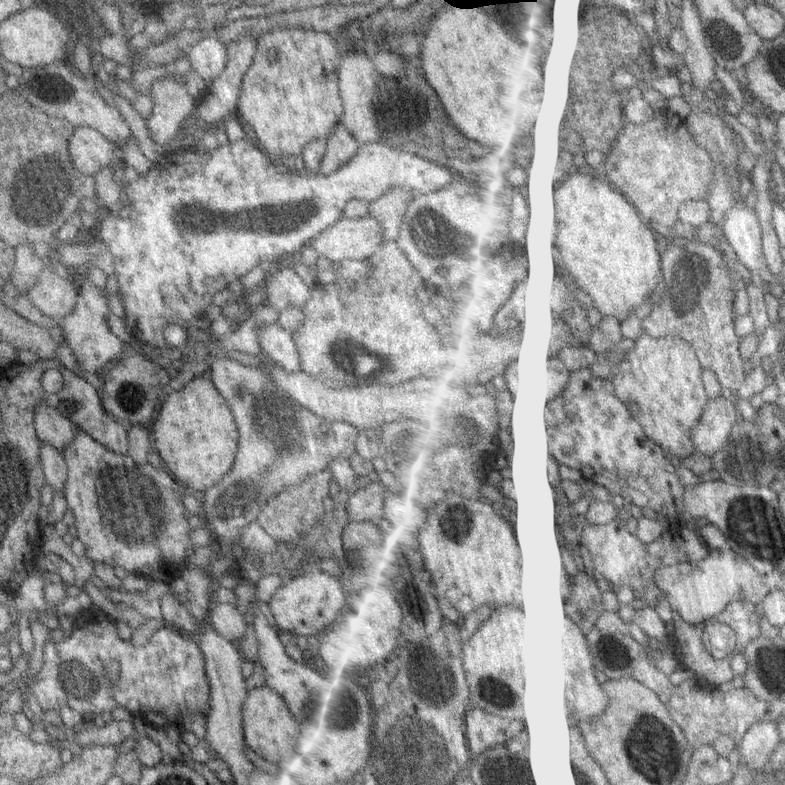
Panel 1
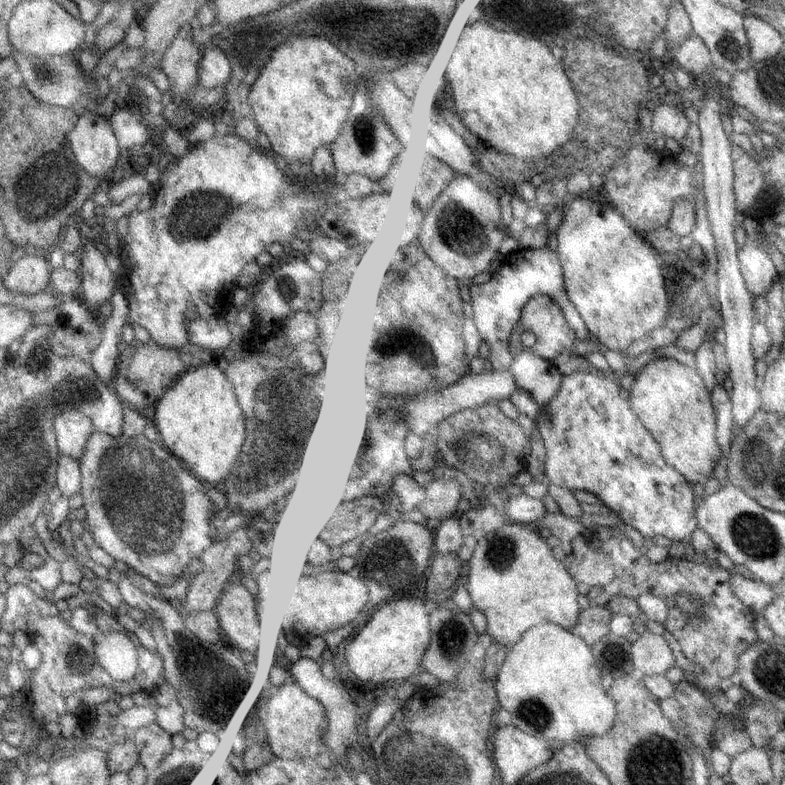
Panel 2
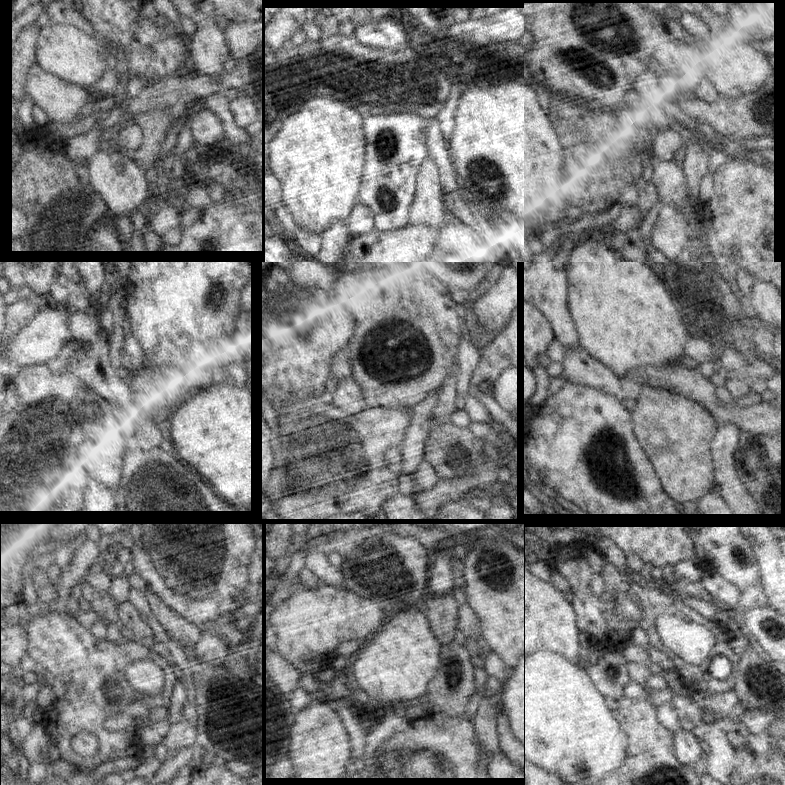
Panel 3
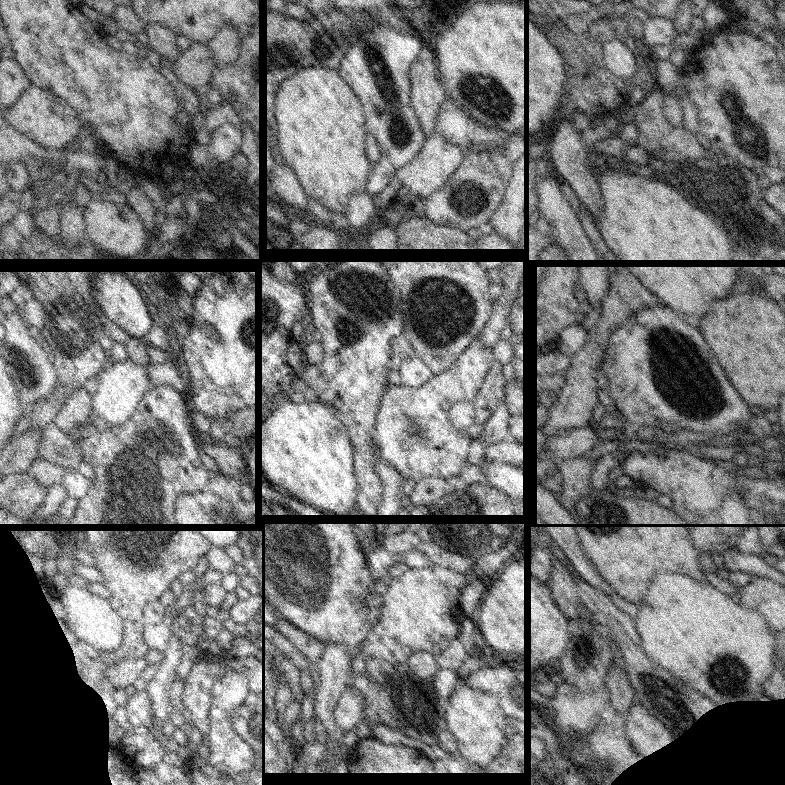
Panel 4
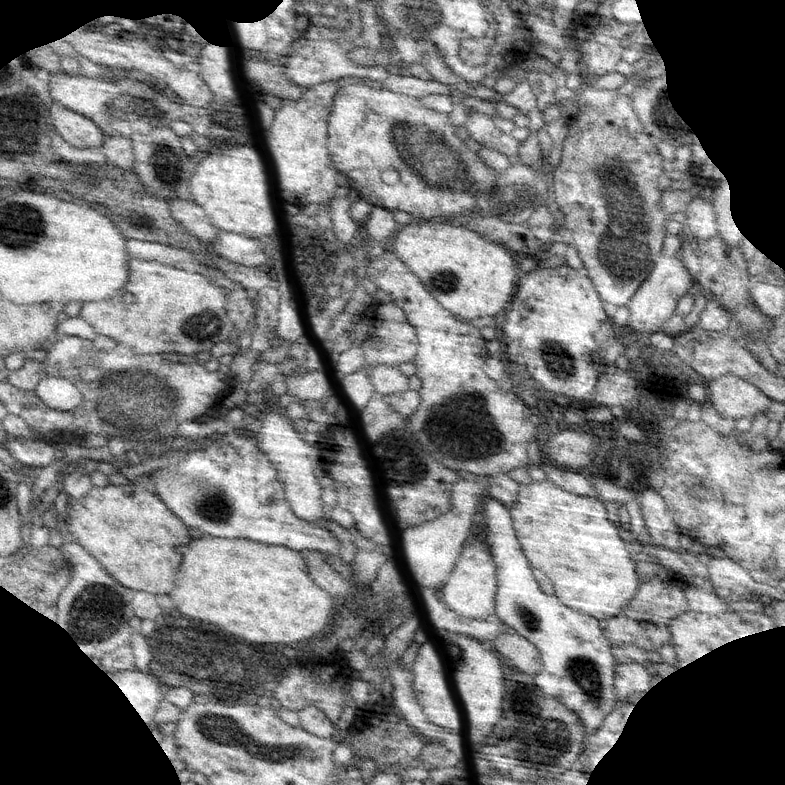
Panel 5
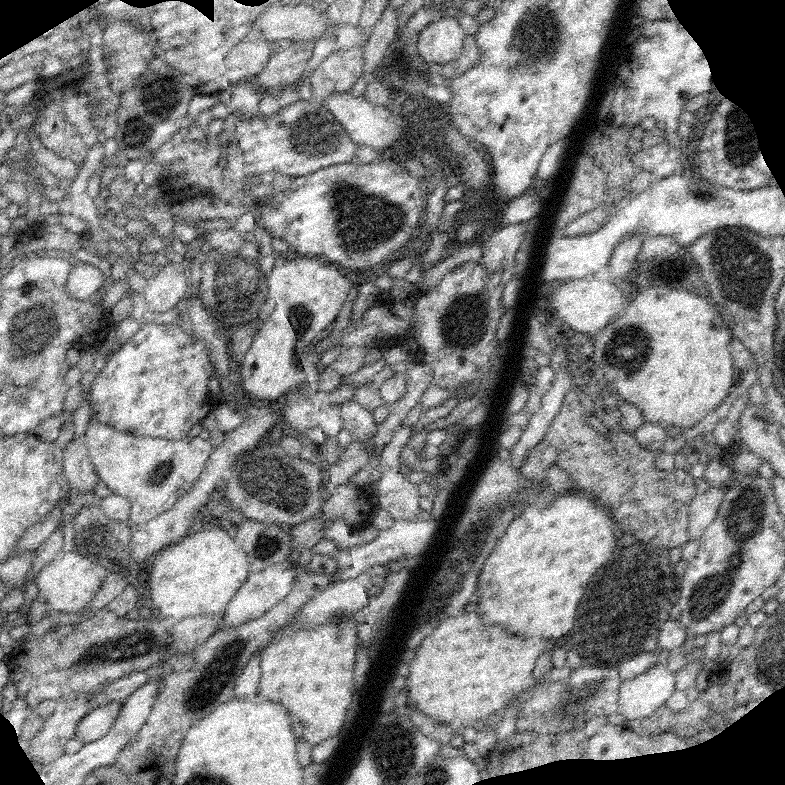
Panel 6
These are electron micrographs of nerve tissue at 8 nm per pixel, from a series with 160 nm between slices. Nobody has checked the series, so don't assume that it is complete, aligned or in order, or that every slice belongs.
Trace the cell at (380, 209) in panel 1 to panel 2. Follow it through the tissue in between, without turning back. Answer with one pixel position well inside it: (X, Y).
(430, 177)

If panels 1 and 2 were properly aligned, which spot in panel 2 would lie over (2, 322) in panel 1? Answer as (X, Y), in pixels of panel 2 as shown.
(1, 310)

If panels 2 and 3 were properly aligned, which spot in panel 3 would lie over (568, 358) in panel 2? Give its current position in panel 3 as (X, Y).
(558, 369)

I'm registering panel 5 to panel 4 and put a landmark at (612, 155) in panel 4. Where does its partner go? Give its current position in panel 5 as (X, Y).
(351, 654)

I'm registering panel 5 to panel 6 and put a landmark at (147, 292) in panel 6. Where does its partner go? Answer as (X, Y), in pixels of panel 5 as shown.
(468, 127)

